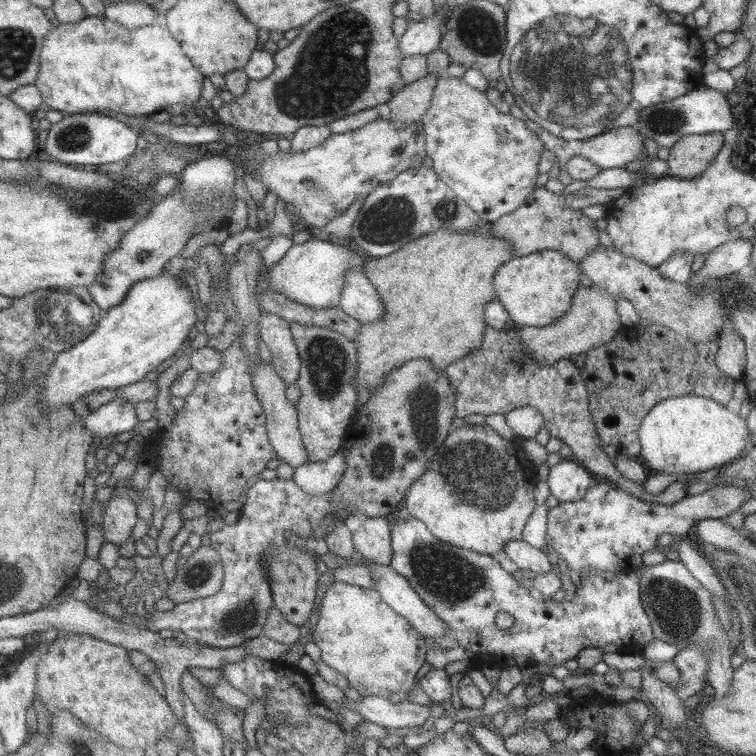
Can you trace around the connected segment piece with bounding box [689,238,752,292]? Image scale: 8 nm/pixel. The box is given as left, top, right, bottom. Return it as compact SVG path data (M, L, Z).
M739 238L729 240L708 252L701 268L689 279L691 290L701 290L701 284L709 278L725 278L748 268L751 249L751 241Z

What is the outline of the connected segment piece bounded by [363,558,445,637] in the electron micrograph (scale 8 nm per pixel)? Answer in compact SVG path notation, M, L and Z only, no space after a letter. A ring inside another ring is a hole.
M363 558L365 567L371 571L373 588L399 616L402 616L424 637L443 636L443 621L427 608L409 582L398 575L389 565L375 564Z

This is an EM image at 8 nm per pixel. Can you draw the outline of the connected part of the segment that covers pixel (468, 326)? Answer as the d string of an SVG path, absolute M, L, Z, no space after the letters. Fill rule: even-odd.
M437 230L407 242L397 251L379 258L367 258L365 276L377 291L383 304L382 318L361 324L354 338L357 350L357 371L353 377L355 390L365 388L375 390L383 382L391 369L417 358L431 362L435 370L444 370L446 365L458 361L479 346L484 328L484 307L494 300L493 275L499 266L507 262L513 254L508 243L502 239L485 235L484 230L457 233L453 230Z

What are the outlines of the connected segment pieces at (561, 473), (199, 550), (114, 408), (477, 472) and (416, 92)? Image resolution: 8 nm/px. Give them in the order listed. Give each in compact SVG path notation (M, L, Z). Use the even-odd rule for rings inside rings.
M562 458L559 463L548 468L546 483L550 494L560 503L566 503L583 498L587 489L599 480L574 460Z
M209 544L208 546L197 546L193 549L190 556L186 558L184 564L181 564L174 575L174 579L167 584L165 590L166 598L173 604L179 602L189 602L194 598L206 597L218 592L223 580L223 568L221 568L221 558L218 552Z
M113 398L83 416L83 426L91 432L92 438L107 438L111 434L133 429L138 420L135 403L123 398Z
M466 421L463 426L449 430L427 469L407 489L401 505L408 510L409 516L423 522L437 540L492 555L503 550L509 540L522 540L523 526L535 508L532 491L536 485L535 469L519 440L508 442L485 423Z
M427 74L403 85L387 102L390 108L389 118L399 126L420 121L430 104L437 78L433 74Z

